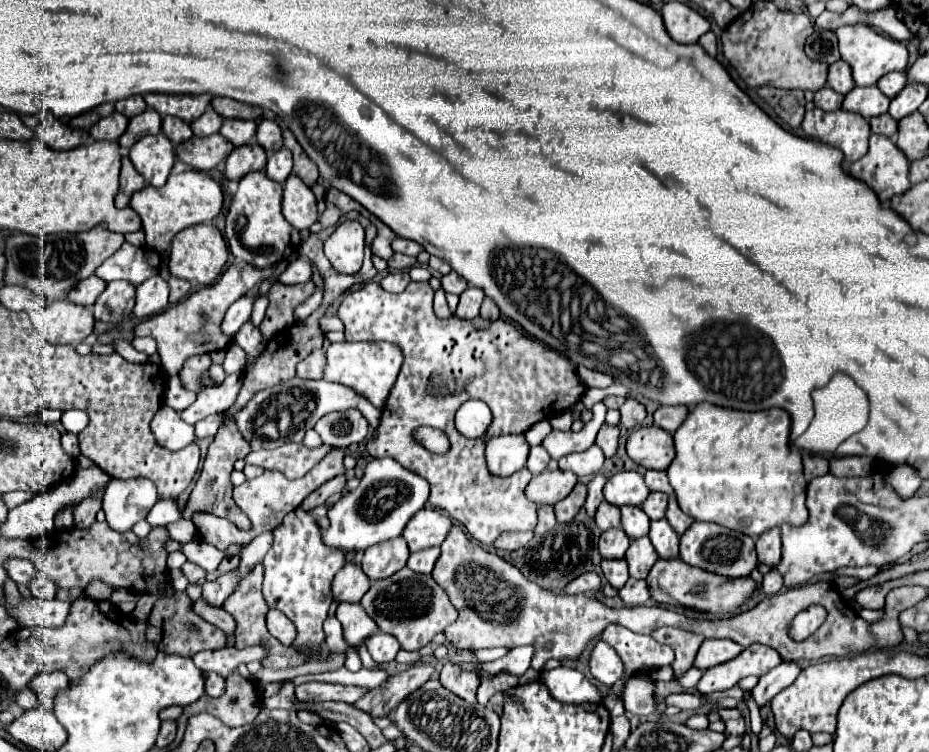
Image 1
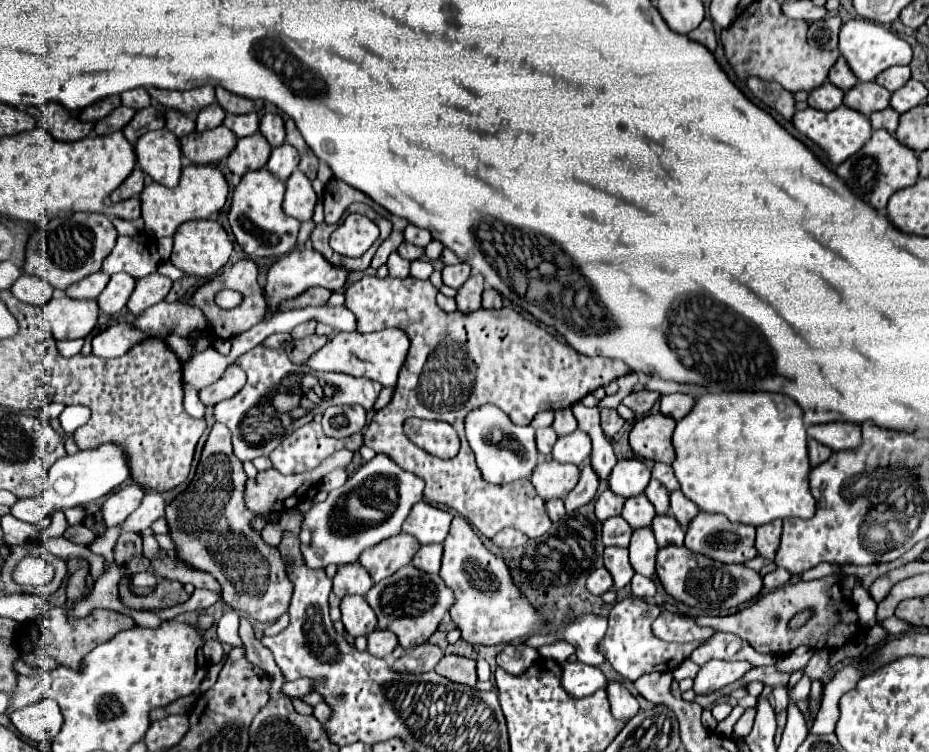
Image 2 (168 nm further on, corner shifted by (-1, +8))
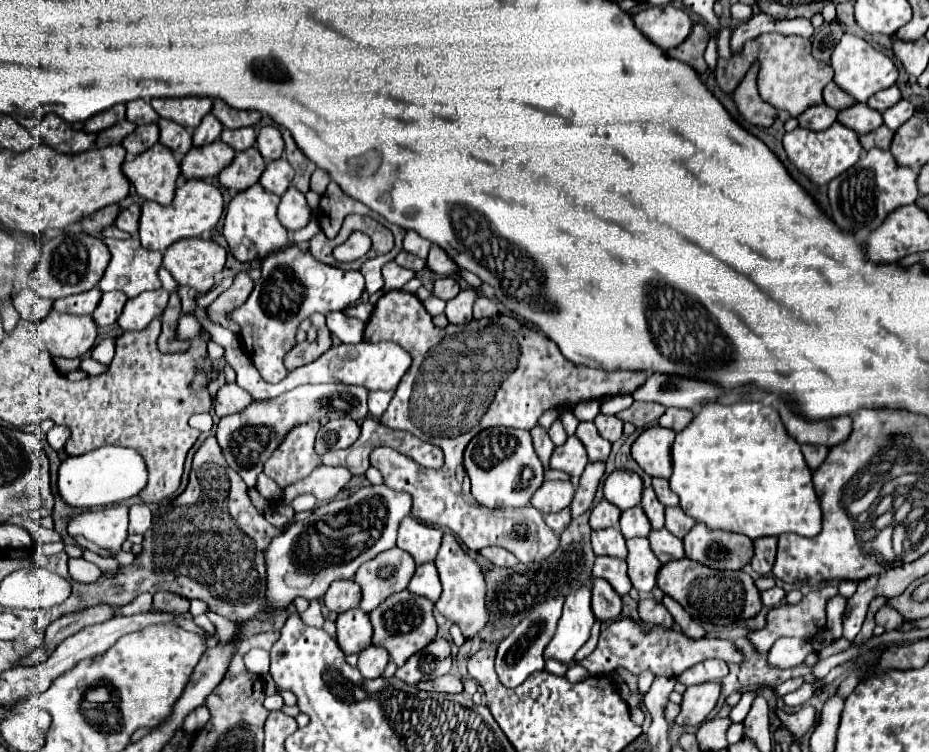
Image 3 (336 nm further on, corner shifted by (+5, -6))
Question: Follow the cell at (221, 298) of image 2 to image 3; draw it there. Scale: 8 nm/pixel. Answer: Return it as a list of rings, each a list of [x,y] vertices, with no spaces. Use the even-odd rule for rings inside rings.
[[[290,243],[262,261],[262,277],[252,295],[230,317],[240,325],[242,345],[262,379],[266,383],[278,383],[288,375],[284,355],[296,345],[298,325],[312,313],[340,311],[358,303],[364,289],[364,277],[360,271],[342,271],[318,263],[306,249]]]

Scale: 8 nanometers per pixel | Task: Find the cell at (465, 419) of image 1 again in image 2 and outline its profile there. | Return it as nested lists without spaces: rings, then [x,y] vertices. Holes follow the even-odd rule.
[[[485,404],[467,414],[464,426],[467,441],[478,461],[478,469],[486,481],[510,483],[522,477],[530,477],[538,463],[534,429],[530,425],[512,425],[506,413],[492,404]]]

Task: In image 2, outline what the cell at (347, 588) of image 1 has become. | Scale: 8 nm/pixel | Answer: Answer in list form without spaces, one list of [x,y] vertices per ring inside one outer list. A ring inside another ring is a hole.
[[[356,561],[352,565],[340,565],[338,573],[334,575],[334,595],[340,599],[346,595],[366,595],[368,589],[374,585],[370,573]]]

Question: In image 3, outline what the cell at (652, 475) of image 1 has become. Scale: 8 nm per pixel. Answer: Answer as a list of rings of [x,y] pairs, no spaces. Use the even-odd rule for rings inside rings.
[[[652,479],[652,487],[654,487],[654,491],[656,491],[662,505],[666,505],[666,507],[678,505],[680,499],[678,499],[676,493],[672,493],[672,489],[668,485],[668,479]]]

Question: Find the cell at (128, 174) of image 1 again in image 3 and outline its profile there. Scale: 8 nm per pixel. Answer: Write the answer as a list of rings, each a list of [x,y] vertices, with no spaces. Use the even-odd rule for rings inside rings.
[[[108,205],[108,207],[96,211],[94,215],[82,219],[80,225],[88,235],[98,235],[102,229],[106,229],[106,227],[110,227],[114,223],[116,215],[118,215],[118,205]]]

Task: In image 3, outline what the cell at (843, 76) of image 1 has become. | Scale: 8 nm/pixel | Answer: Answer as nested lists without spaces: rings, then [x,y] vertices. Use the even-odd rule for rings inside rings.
[[[828,83],[824,87],[824,103],[832,109],[846,109],[846,107],[852,107],[856,101],[854,97],[850,97],[846,91],[842,91],[836,83]]]

